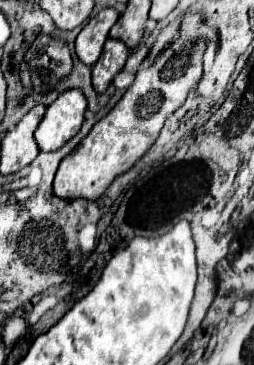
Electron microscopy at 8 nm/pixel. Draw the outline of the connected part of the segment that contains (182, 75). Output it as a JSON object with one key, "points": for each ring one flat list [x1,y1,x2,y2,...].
{"points":[[185,16,179,38,161,52,153,66,141,68,135,74,135,82,127,88,113,110,91,128,85,140,71,154,61,160,53,182,53,192,59,198,97,200,117,176,131,170,135,162,153,146,167,114,181,108,189,90,201,82,205,42,199,38,199,24,199,16]]}

